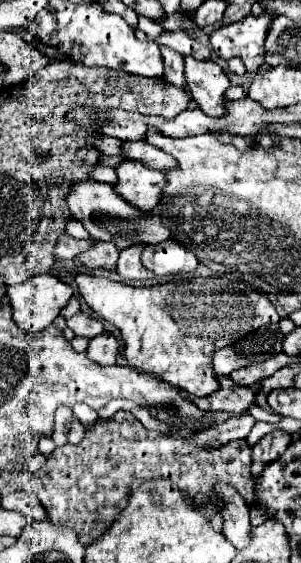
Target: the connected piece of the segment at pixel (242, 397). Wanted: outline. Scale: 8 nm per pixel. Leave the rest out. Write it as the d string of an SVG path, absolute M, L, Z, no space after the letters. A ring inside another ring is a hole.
M219 378L219 382L223 384L223 388L219 392L213 392L213 396L205 396L205 398L191 398L187 396L187 392L181 390L183 398L193 400L199 408L203 410L213 410L213 412L227 412L233 416L241 416L249 412L251 404L257 404L257 392L259 386L237 386L229 380Z

